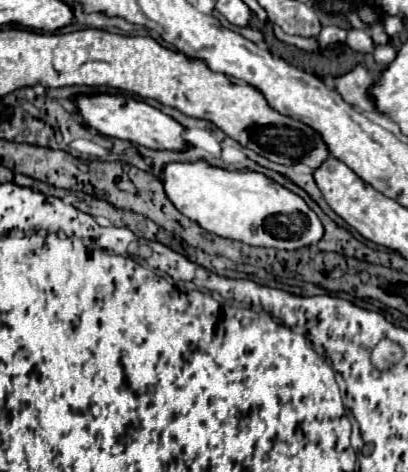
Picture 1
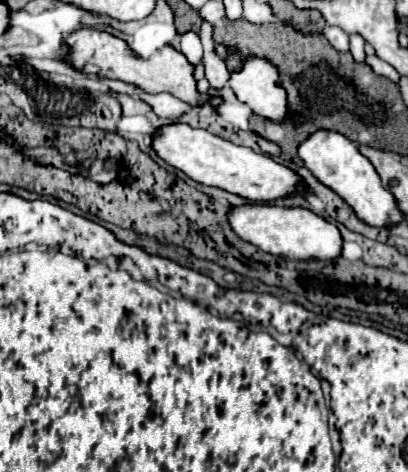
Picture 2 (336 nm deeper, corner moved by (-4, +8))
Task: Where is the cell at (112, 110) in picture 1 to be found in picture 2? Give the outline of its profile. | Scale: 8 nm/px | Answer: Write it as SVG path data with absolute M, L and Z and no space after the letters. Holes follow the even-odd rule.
M189 124L163 126L153 138L151 146L159 154L159 158L163 158L173 168L185 172L191 180L205 186L223 188L231 194L247 198L249 202L273 202L277 198L307 192L303 178L291 168L277 164L271 156L257 154L251 148L237 146L201 128L191 128Z

